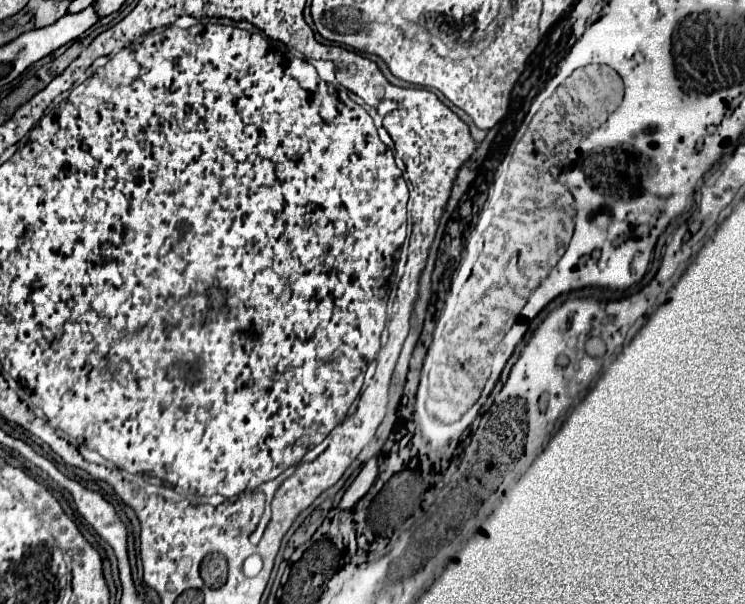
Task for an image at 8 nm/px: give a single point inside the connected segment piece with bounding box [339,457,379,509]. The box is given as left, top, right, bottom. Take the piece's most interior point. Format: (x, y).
(363, 481)

